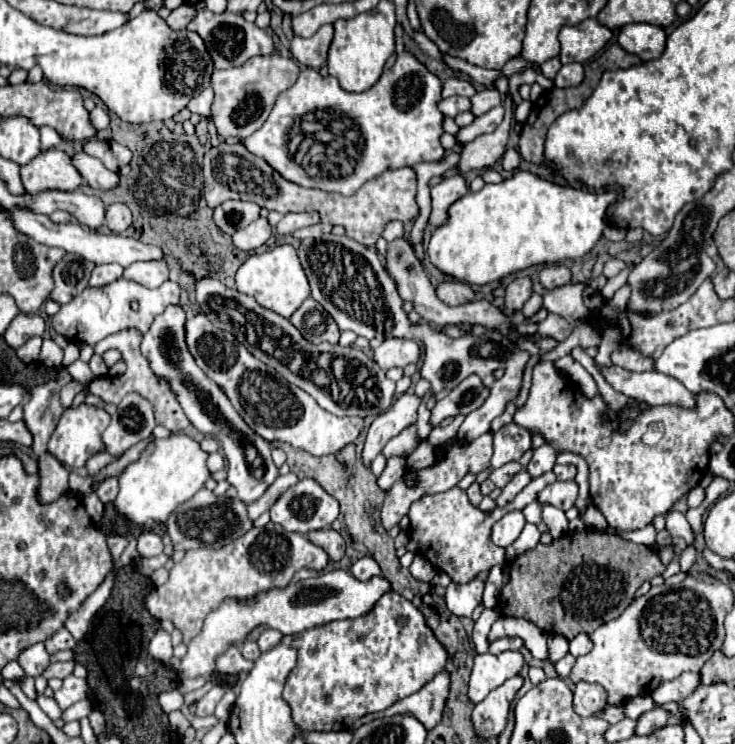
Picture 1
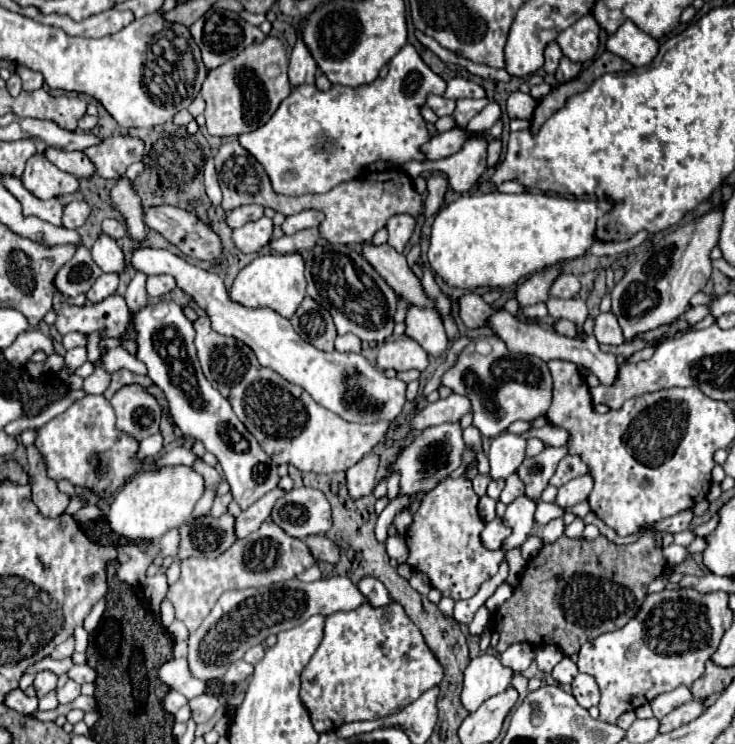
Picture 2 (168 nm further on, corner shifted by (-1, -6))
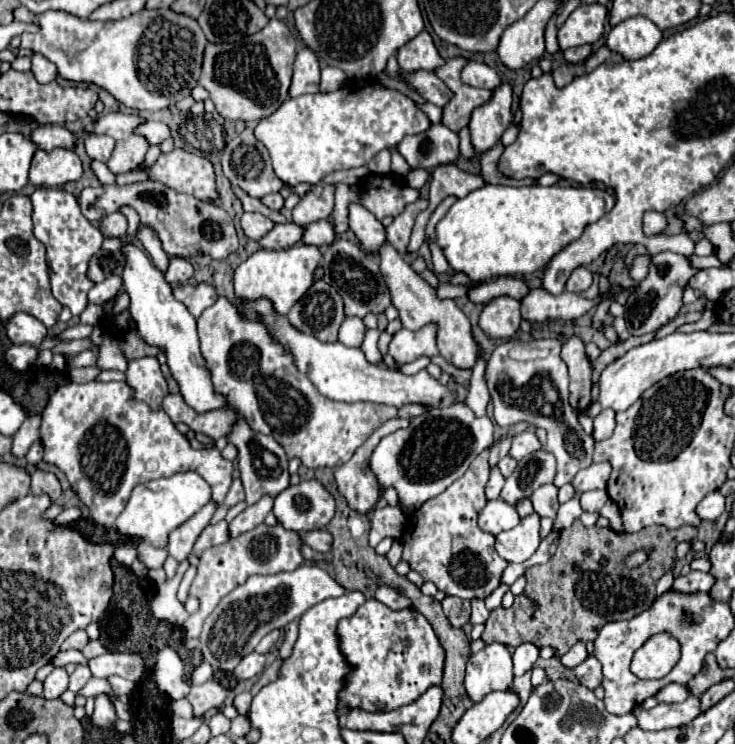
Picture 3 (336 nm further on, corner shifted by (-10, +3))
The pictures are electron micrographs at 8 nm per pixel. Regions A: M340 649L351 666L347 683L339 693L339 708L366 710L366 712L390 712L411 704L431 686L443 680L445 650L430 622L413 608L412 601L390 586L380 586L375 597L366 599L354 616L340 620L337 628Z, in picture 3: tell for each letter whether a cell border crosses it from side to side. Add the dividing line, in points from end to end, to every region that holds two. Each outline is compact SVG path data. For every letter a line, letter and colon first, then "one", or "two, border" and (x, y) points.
A: two, border (374, 598), (392, 609), (399, 610), (412, 607)

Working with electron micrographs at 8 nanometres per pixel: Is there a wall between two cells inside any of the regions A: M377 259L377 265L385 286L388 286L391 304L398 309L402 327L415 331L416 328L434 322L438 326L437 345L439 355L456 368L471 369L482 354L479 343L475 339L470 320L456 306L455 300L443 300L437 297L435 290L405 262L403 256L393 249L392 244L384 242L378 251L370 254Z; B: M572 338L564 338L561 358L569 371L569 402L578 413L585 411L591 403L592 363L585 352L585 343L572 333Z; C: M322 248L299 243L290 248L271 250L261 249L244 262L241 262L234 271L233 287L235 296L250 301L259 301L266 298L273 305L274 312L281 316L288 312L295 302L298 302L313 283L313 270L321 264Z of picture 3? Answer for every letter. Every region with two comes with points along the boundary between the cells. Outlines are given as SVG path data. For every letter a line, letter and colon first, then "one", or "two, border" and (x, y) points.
A: one
B: one
C: one

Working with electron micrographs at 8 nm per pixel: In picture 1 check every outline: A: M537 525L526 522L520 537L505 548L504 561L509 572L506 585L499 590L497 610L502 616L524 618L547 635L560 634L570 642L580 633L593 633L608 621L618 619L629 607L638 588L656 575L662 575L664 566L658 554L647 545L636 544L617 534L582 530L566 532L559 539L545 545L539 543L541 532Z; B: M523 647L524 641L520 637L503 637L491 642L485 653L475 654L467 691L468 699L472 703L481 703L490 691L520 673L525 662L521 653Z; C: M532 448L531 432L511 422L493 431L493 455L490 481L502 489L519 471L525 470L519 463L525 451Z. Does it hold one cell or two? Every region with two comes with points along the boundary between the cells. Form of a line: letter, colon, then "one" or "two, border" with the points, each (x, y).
A: two, border (538, 544), (515, 556), (506, 565)
B: two, border (520, 651), (504, 650), (498, 654), (488, 652)
C: two, border (518, 461), (512, 460), (491, 469)

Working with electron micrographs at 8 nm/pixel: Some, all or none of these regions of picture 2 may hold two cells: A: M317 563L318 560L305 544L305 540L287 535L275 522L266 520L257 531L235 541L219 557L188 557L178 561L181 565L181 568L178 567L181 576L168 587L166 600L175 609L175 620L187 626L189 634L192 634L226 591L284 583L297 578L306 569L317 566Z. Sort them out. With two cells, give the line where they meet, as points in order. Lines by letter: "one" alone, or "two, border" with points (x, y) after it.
A: one

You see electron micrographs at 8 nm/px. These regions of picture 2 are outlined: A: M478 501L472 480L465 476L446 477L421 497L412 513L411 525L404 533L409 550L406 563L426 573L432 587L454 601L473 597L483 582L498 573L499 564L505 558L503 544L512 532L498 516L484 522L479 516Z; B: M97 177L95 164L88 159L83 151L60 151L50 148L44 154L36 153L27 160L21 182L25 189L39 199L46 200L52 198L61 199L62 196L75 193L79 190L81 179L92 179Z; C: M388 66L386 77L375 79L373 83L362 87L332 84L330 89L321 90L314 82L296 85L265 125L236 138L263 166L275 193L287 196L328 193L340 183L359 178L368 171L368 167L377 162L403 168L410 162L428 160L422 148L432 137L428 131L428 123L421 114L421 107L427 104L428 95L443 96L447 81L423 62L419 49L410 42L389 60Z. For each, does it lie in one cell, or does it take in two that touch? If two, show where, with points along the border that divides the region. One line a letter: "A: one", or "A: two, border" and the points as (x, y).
A: two, border (486, 522), (480, 533), (480, 540), (490, 549), (501, 550)
B: two, border (43, 154), (59, 168), (73, 174), (79, 180)
C: one

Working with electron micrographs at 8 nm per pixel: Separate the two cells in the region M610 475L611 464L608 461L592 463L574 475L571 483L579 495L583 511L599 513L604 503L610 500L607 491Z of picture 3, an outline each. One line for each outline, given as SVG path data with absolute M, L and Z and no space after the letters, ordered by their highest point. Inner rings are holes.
M608 461L592 463L588 468L579 470L571 483L577 491L577 495L583 492L597 489L607 489L607 483L611 475L611 464Z
M607 489L589 490L579 495L581 508L586 512L599 513L606 501L609 501Z

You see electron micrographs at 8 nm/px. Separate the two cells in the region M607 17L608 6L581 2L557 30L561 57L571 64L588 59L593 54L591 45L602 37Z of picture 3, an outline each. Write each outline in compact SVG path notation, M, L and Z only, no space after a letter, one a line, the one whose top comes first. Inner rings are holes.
M581 2L557 30L560 53L573 46L597 42L602 37L607 17L608 6Z
M582 44L580 46L573 46L573 48L568 48L561 53L561 57L571 64L581 64L590 55L593 54L591 44Z

